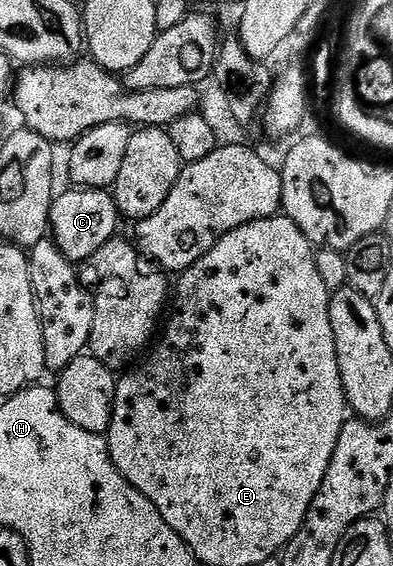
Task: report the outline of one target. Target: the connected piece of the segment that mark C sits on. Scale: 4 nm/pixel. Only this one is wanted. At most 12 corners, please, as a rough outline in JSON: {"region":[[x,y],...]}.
{"region":[[112,194],[56,196],[49,230],[74,265],[118,234]]}

